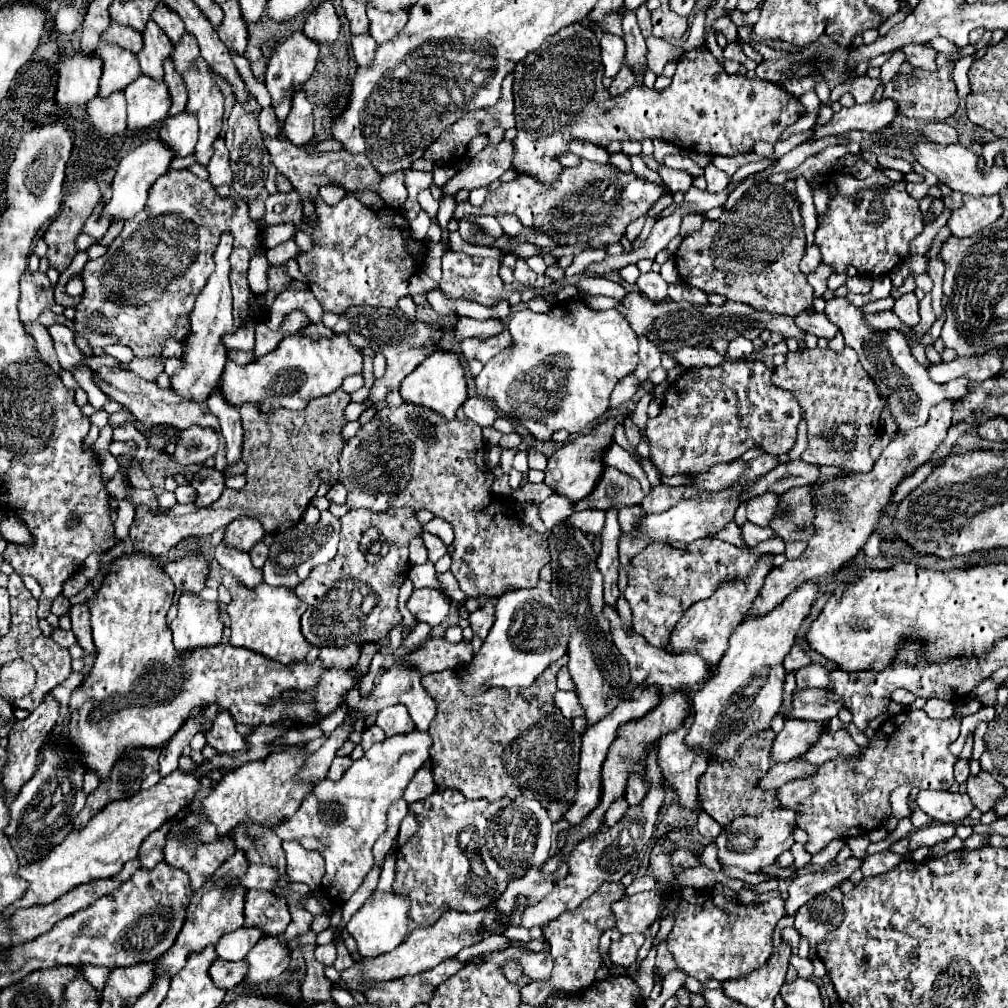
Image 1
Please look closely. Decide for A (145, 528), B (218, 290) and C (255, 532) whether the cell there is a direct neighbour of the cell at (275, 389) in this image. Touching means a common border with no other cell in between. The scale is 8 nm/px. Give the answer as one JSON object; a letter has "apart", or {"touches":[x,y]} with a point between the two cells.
{"A":{"touches":[285,407]},"B":{"touches":[222,373]},"C":"apart"}

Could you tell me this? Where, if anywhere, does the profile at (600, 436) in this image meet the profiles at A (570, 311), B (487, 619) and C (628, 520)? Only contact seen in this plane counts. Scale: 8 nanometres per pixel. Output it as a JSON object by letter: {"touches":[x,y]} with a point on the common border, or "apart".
{"A":{"touches":[580,434]},"B":"apart","C":"apart"}

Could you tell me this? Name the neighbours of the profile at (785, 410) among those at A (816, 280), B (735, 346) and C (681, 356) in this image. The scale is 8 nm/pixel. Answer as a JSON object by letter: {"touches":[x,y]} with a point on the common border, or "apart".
{"A":"apart","B":{"touches":[737,359]},"C":{"touches":[706,365]}}

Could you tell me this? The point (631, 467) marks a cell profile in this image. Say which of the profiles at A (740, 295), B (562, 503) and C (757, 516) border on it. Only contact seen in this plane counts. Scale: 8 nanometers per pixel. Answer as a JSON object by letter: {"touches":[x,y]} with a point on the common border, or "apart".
{"A":"apart","B":"apart","C":"apart"}

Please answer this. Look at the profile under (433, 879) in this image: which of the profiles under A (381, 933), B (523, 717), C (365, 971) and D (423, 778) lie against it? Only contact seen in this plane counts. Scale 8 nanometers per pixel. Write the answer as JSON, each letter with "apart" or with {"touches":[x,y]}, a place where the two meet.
{"A":{"touches":[408,905]},"B":{"touches":[498,799]},"C":{"touches":[447,911]},"D":{"touches":[423,797]}}

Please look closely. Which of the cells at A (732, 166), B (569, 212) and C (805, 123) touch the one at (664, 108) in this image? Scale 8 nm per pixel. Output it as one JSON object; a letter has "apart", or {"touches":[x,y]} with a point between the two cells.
{"A":{"touches":[733,155]},"B":{"touches":[539,179]},"C":{"touches":[790,125]}}

